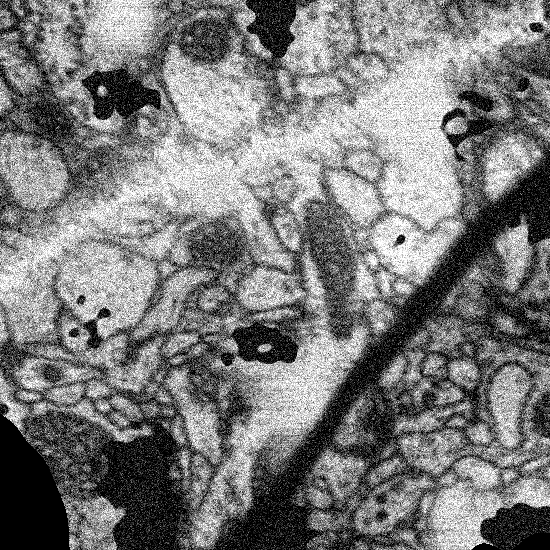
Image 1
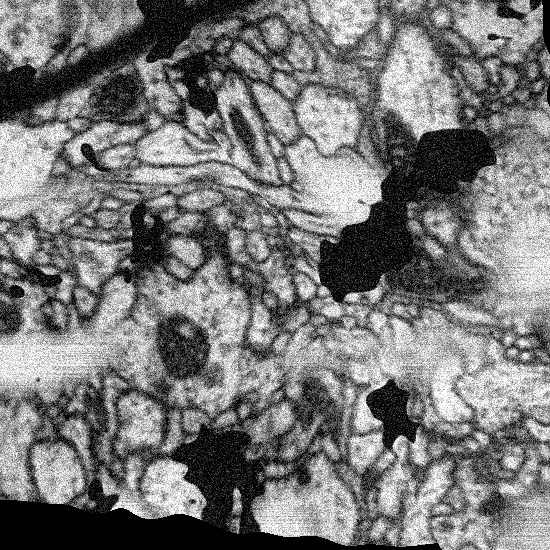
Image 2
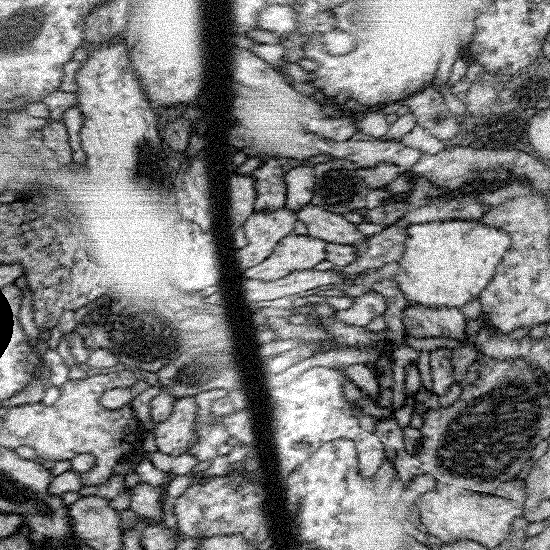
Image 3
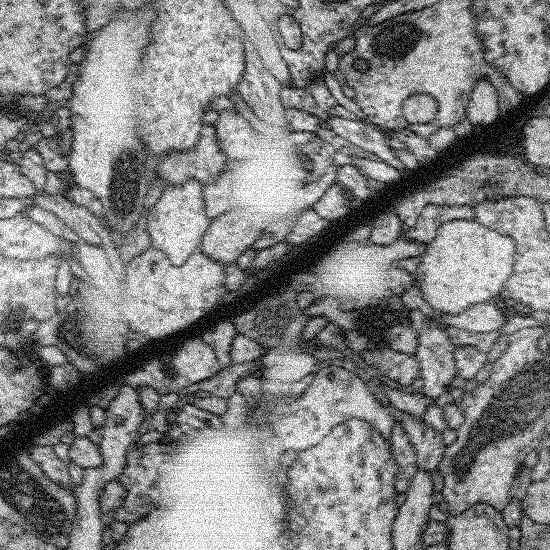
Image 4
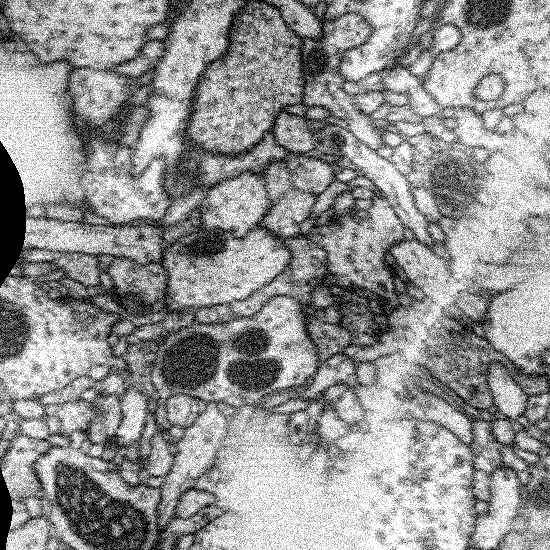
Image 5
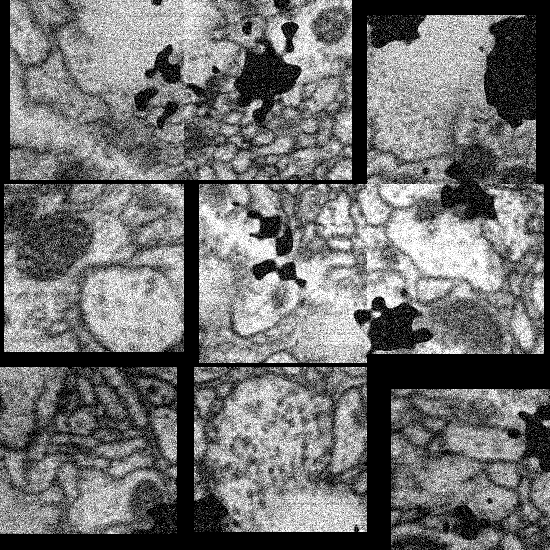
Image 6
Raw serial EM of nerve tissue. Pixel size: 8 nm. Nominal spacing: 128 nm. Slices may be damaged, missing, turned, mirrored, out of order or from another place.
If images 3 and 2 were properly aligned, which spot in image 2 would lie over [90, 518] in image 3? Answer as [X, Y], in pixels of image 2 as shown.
[447, 465]

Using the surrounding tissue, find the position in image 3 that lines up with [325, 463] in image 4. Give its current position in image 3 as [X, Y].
[310, 462]

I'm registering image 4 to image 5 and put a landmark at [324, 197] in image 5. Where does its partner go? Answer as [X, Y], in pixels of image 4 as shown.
[267, 224]

